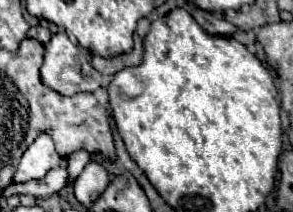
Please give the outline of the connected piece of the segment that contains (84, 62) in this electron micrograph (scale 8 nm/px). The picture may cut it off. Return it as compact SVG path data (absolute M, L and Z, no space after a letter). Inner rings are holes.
M64 31L52 35L50 43L46 45L40 75L44 85L58 91L60 95L76 95L82 91L94 93L104 79Z

